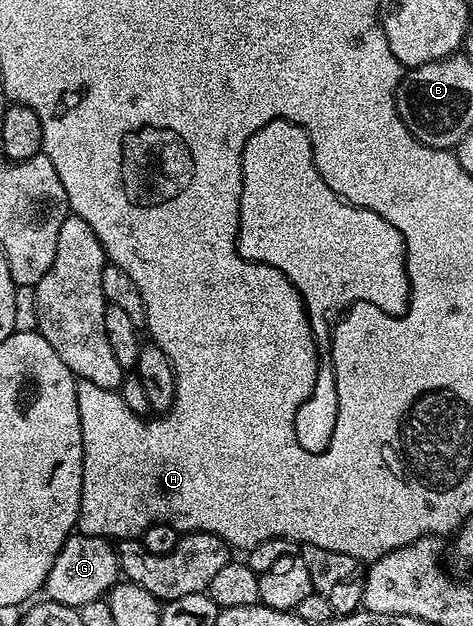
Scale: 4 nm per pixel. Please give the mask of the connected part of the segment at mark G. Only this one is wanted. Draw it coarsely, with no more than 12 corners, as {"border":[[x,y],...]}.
{"border":[[75,532],[46,577],[51,602],[83,606],[120,581],[117,549]]}

